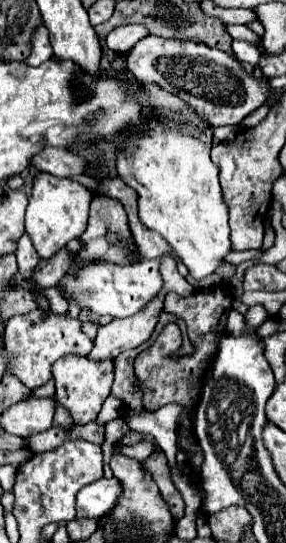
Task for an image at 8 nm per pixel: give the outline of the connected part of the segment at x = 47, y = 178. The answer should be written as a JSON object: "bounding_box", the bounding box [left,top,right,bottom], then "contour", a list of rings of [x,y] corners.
{"bounding_box":[26,173,90,259],"contour":[[[40,173],[34,181],[34,189],[26,207],[26,233],[32,239],[32,245],[40,259],[50,259],[56,251],[60,251],[68,241],[80,237],[86,229],[90,193],[84,185],[60,179],[50,173]]]}

